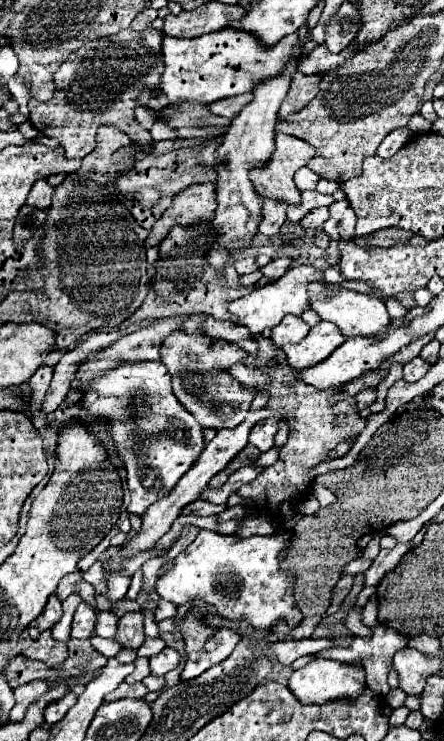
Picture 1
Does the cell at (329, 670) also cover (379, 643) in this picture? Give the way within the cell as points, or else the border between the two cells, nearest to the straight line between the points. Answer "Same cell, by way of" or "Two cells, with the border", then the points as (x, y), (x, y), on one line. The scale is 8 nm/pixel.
Two cells, with the border (314, 658), (334, 659), (335, 661), (340, 661), (341, 663), (350, 664)

